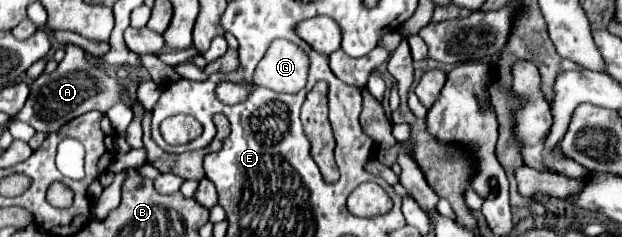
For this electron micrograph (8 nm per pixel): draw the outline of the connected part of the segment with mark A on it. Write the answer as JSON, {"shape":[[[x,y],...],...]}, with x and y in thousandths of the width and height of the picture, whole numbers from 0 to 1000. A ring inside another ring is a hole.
{"shape":[[[108,186],[105,245],[92,278],[92,295],[82,304],[79,321],[63,321],[53,346],[50,397],[37,464],[27,481],[27,506],[47,515],[59,557],[82,565],[82,557],[92,557],[111,506],[143,464],[175,464],[178,447],[198,430],[198,397],[201,397],[201,371],[185,321],[175,321],[166,304],[166,287],[146,270],[127,194]]]}

